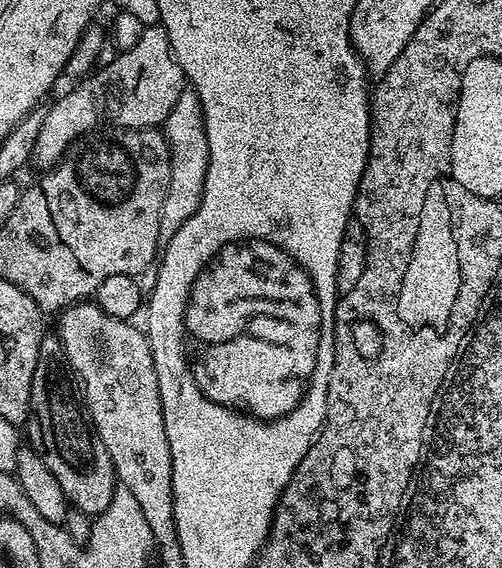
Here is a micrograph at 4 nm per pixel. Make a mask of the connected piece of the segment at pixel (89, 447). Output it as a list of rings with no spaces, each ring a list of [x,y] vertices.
[[[45,334],[41,338],[39,358],[35,362],[35,374],[31,378],[28,428],[33,435],[32,447],[43,458],[47,470],[55,474],[59,486],[63,486],[63,494],[69,499],[70,505],[92,518],[107,510],[107,506],[111,506],[113,493],[119,487],[117,472],[113,469],[111,454],[107,454],[107,446],[103,446],[99,434],[93,429],[93,419],[89,407],[85,404],[85,393],[81,391],[81,382],[77,378],[77,373],[69,367],[69,362],[65,358],[65,347],[57,334],[51,336]]]

